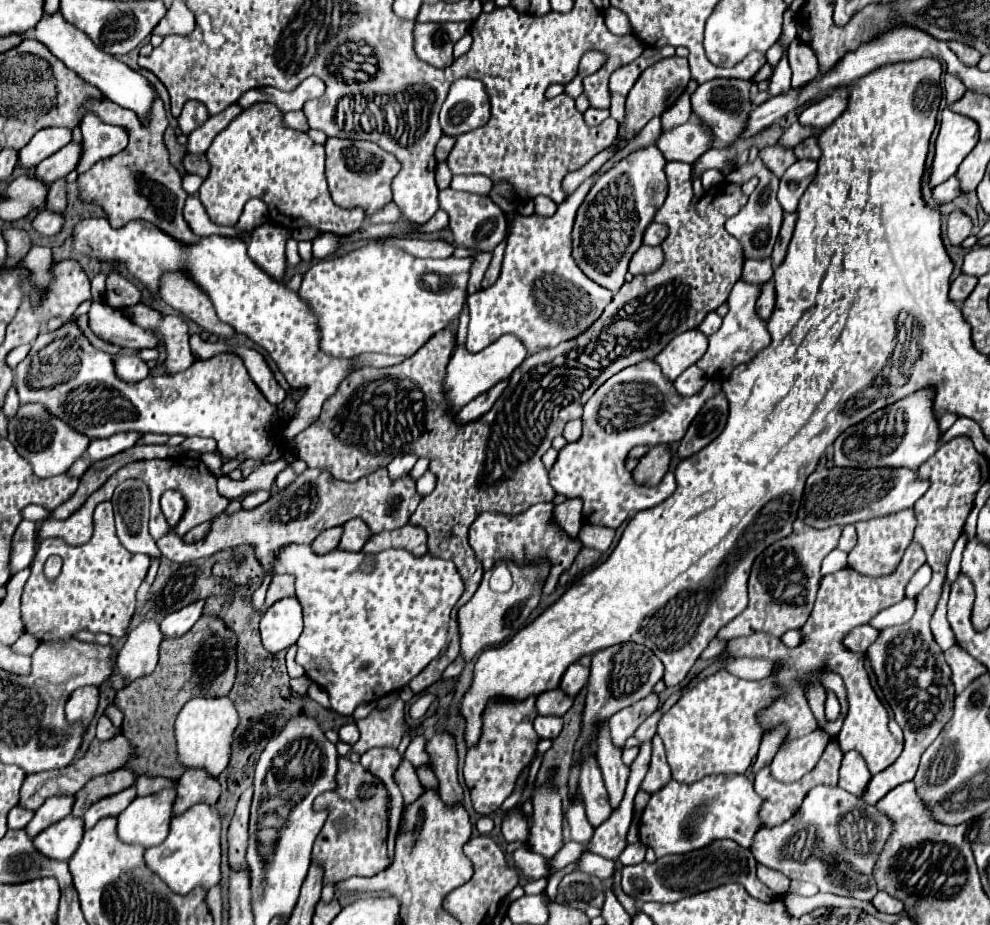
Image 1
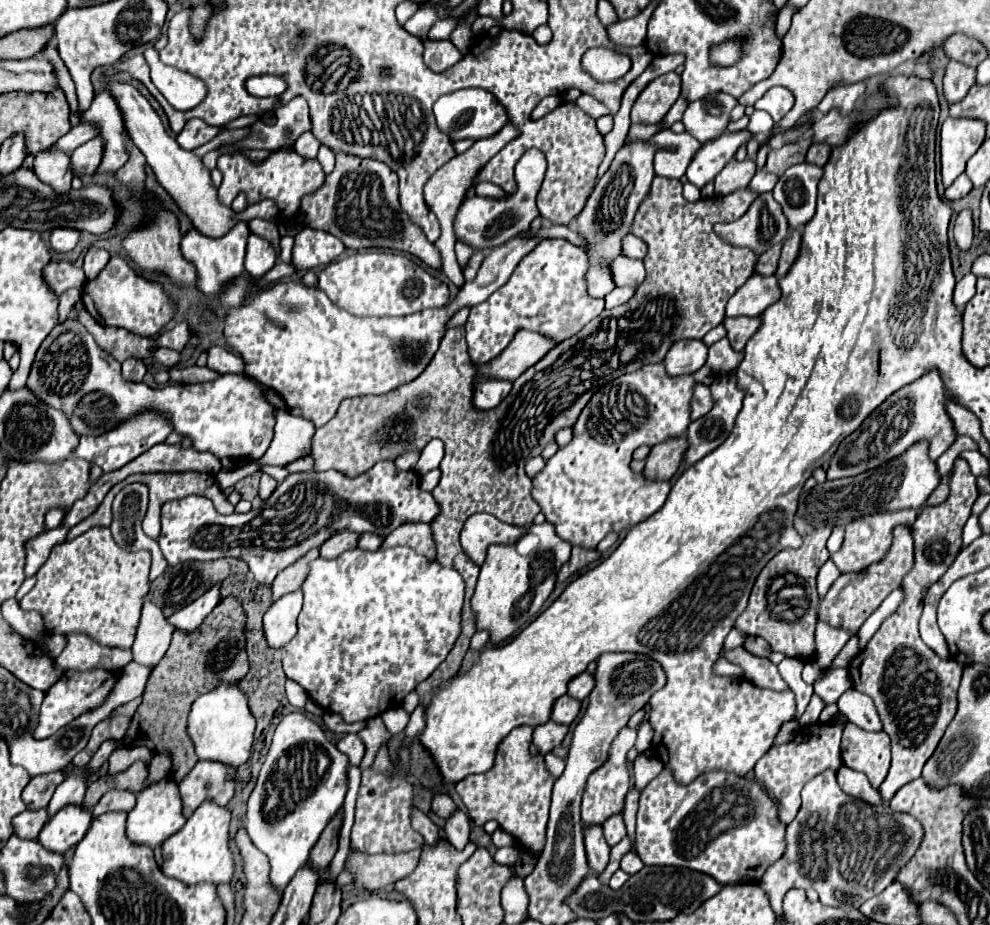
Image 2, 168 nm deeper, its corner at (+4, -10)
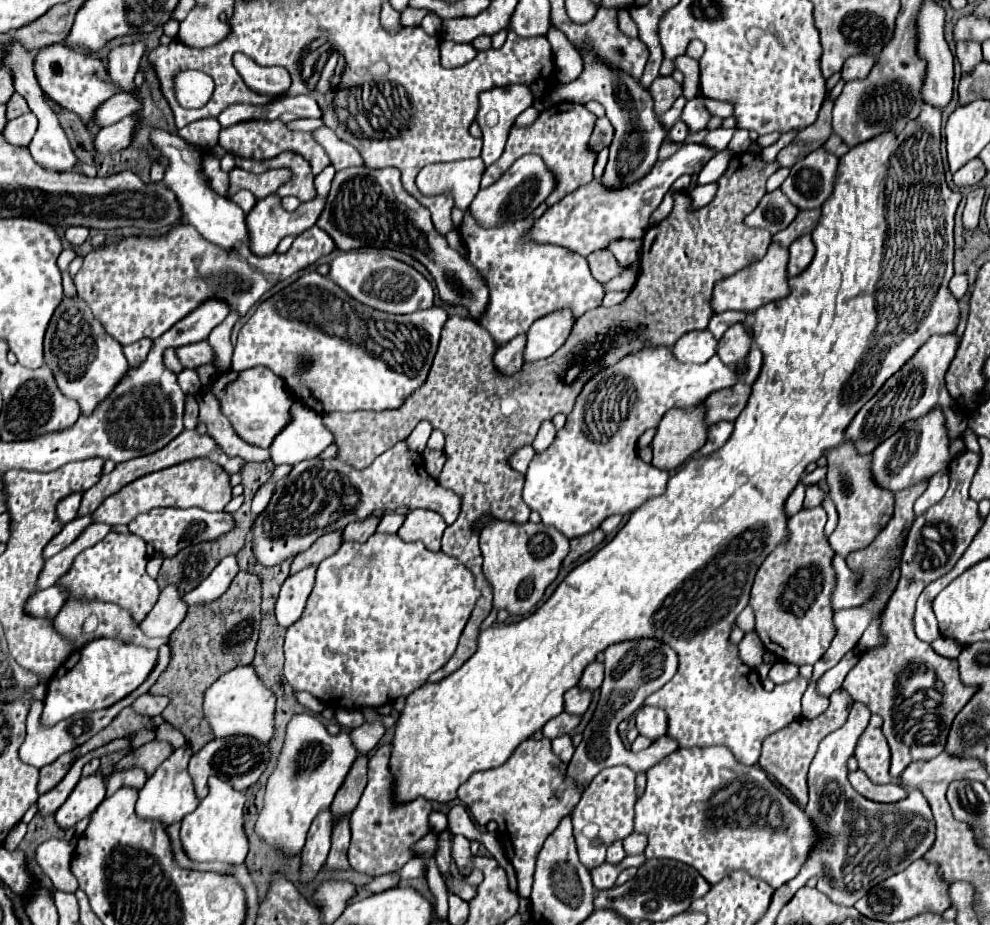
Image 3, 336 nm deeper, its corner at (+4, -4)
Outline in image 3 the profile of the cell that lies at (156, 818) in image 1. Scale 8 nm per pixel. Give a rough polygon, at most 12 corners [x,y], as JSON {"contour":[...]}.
{"contour":[[177,748],[139,790],[135,812],[163,826],[199,804]]}

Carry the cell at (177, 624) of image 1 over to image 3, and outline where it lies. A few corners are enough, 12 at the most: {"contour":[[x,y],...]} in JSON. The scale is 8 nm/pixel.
{"contour":[[227,556],[189,594],[187,606],[205,606],[237,576],[235,556]]}

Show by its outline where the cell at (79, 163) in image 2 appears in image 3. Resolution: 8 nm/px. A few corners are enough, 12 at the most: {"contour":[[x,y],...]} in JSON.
{"contour":[[133,118],[101,128],[93,138],[99,154],[115,154],[133,140]]}

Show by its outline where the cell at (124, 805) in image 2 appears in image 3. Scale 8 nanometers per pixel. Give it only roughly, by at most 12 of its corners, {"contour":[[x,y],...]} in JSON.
{"contour":[[121,770],[107,778],[107,796],[119,788],[143,788],[143,770]]}

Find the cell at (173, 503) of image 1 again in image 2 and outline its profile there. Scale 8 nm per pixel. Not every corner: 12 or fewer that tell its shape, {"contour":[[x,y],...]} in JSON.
{"contour":[[393,460],[289,474],[259,514],[167,502],[169,566],[237,556],[275,576],[341,530],[387,536],[441,508]]}

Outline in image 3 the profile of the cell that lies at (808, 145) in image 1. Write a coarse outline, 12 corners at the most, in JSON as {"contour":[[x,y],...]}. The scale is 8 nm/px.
{"contour":[[829,136],[823,150],[841,158],[849,146],[839,136]]}

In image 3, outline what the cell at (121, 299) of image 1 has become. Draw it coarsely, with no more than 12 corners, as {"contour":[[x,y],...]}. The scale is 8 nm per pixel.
{"contour":[[183,224],[87,254],[73,282],[127,346],[209,294],[239,316],[335,242],[233,256]]}

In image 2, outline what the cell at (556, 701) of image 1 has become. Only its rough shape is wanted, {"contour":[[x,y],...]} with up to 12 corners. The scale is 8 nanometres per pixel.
{"contour":[[565,694],[555,702],[551,720],[569,726],[581,702]]}

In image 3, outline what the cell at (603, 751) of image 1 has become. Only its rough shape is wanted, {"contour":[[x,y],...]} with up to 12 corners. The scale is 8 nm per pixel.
{"contour":[[615,840],[607,848],[609,862],[621,862],[625,858],[623,842]]}

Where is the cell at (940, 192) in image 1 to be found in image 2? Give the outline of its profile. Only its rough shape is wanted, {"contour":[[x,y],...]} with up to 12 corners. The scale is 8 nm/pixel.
{"contour":[[961,174],[947,190],[949,200],[971,192],[971,180]]}

